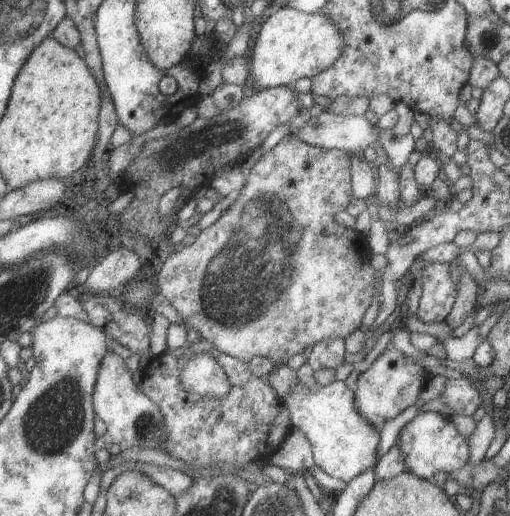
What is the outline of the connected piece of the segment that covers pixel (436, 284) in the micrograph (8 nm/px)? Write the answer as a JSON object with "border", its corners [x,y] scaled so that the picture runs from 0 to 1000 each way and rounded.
{"border":[[[837,510],[825,531],[825,574],[816,614],[824,624],[865,624],[888,593],[896,564],[880,537],[880,510]]]}

